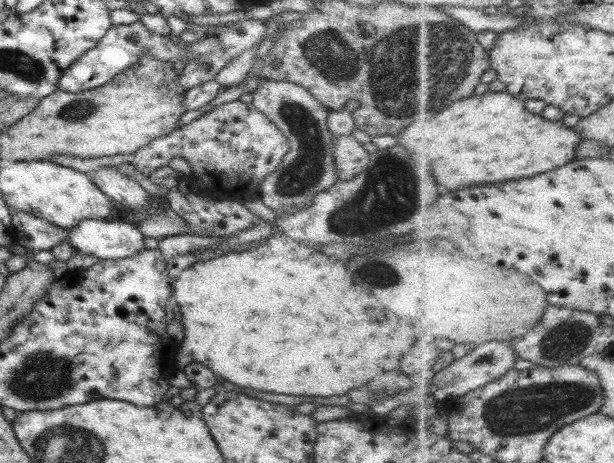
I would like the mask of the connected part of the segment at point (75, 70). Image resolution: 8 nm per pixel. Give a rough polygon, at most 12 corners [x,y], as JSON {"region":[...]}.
{"region":[[140,19],[111,25],[59,78],[80,93],[110,82],[142,54],[174,64],[220,48],[217,35],[174,45]]}

